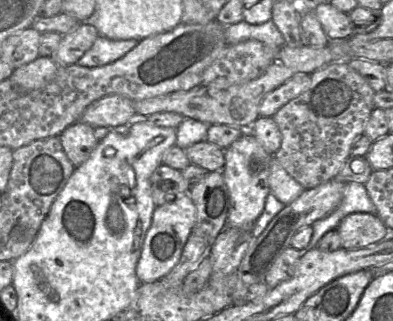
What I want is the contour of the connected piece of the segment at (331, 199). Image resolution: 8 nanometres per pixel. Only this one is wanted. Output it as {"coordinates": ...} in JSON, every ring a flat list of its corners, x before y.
{"coordinates":[[333,178,313,189,305,190,297,199,285,207,270,221,266,229,257,238,253,238,237,269,238,280,233,293,233,304,247,303,247,292,251,285,264,282,266,273,274,261,287,248,292,238,301,229,312,226,317,220,329,216,341,204,346,183]]}

